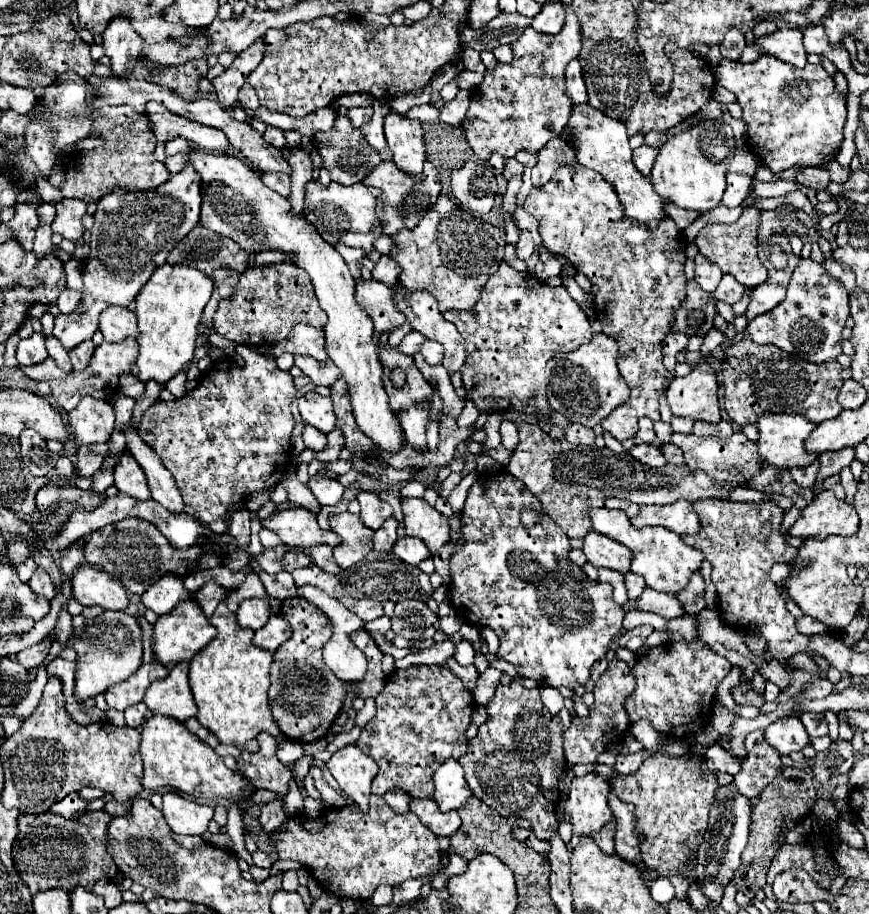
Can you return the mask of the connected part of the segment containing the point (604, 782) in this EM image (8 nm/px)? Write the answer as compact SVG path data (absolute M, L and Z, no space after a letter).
M594 771L572 779L566 801L568 805L564 805L564 817L574 825L576 835L592 835L600 831L610 819L614 819L608 807L608 795L608 779Z

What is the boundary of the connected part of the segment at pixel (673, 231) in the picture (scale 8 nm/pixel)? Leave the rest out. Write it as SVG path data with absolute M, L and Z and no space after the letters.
M582 165L560 167L546 185L532 187L524 209L540 219L544 245L552 253L564 255L598 287L594 295L596 319L602 331L618 343L618 369L632 389L630 399L602 421L602 429L618 441L634 439L640 417L660 419L658 401L668 381L668 371L662 365L662 341L670 333L674 311L686 299L684 233L672 219L664 219L656 231L646 231L626 219L614 187Z

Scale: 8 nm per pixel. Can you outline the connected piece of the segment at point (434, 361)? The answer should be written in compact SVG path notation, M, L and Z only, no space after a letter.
M424 341L420 353L424 355L424 359L430 365L440 365L442 363L442 345L436 343L436 341Z

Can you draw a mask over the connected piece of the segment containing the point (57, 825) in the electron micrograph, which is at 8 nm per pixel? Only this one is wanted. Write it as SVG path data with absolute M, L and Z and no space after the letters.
M88 811L76 821L54 813L22 813L18 819L18 839L12 847L12 861L30 893L38 893L40 887L42 891L72 891L76 885L92 889L98 879L114 879L118 875L118 867L106 851L106 827L110 819L112 815L104 811Z

